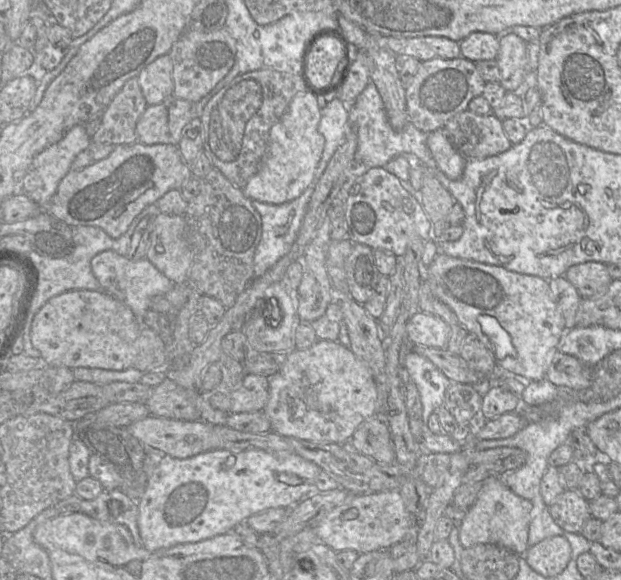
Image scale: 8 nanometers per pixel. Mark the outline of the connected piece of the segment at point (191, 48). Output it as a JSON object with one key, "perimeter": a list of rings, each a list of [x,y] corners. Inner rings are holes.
{"perimeter":[[[222,27],[212,32],[185,31],[168,52],[173,64],[173,96],[196,103],[212,91],[230,71],[236,55],[236,42]]]}

